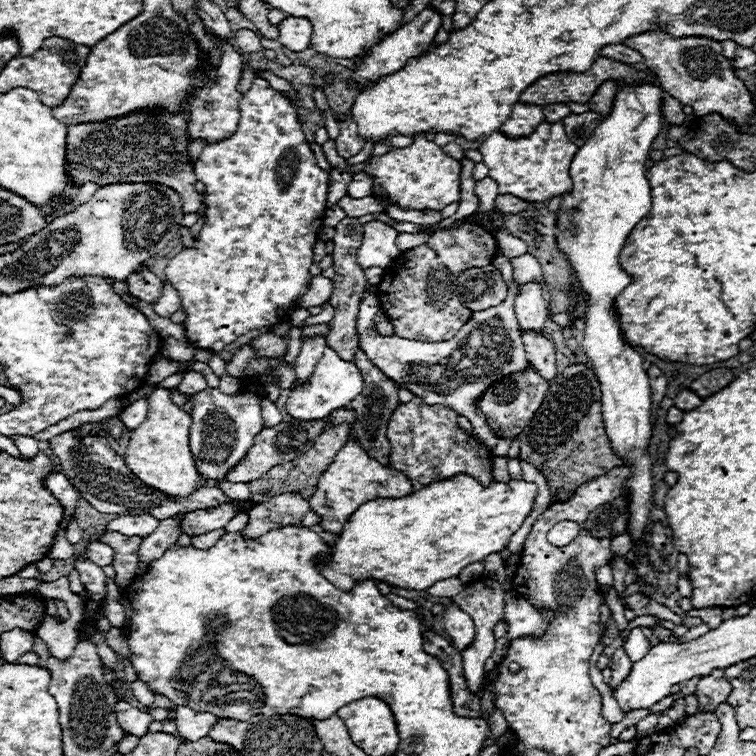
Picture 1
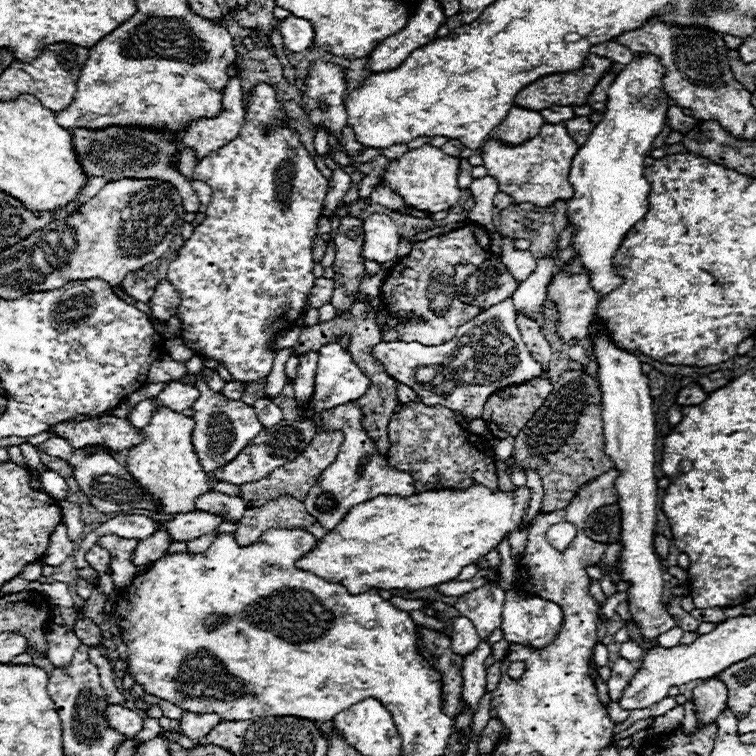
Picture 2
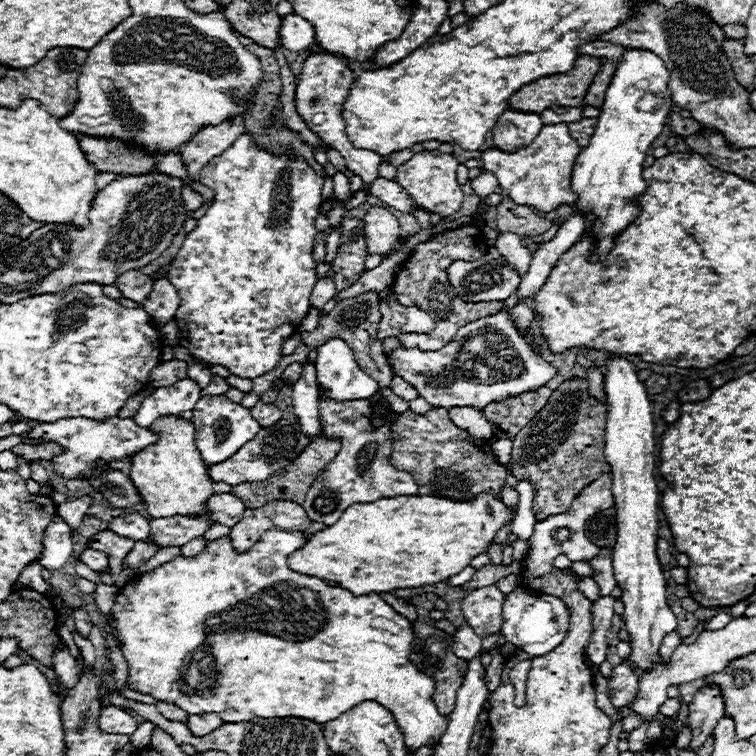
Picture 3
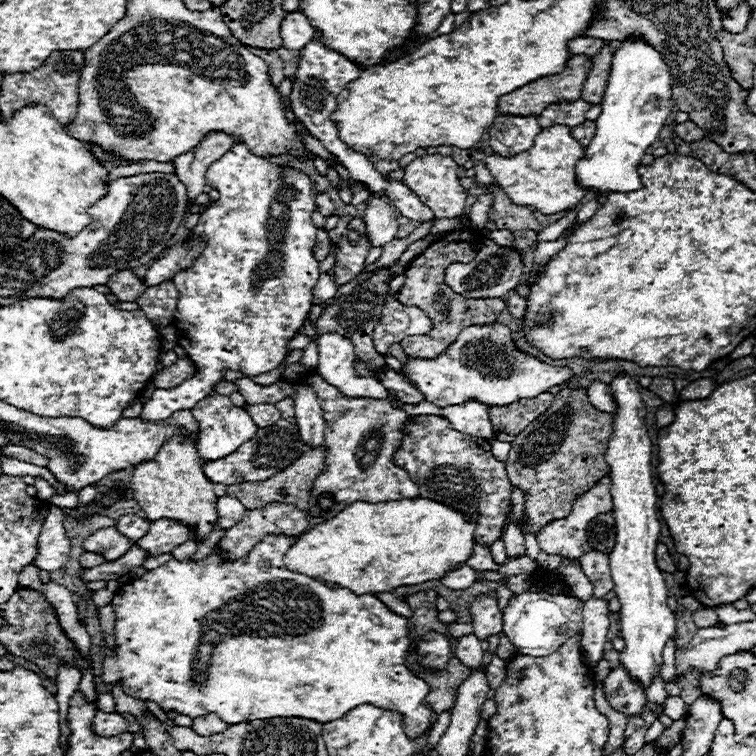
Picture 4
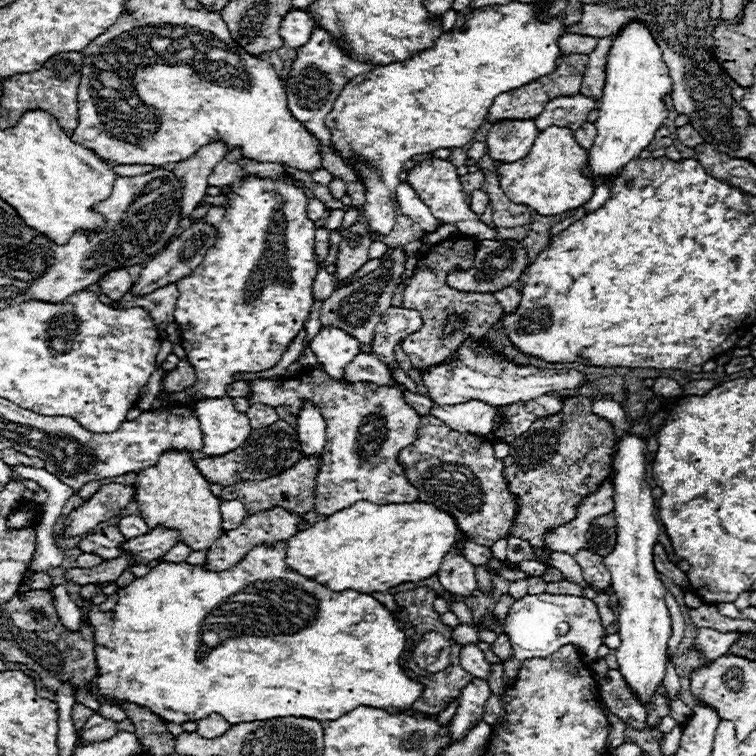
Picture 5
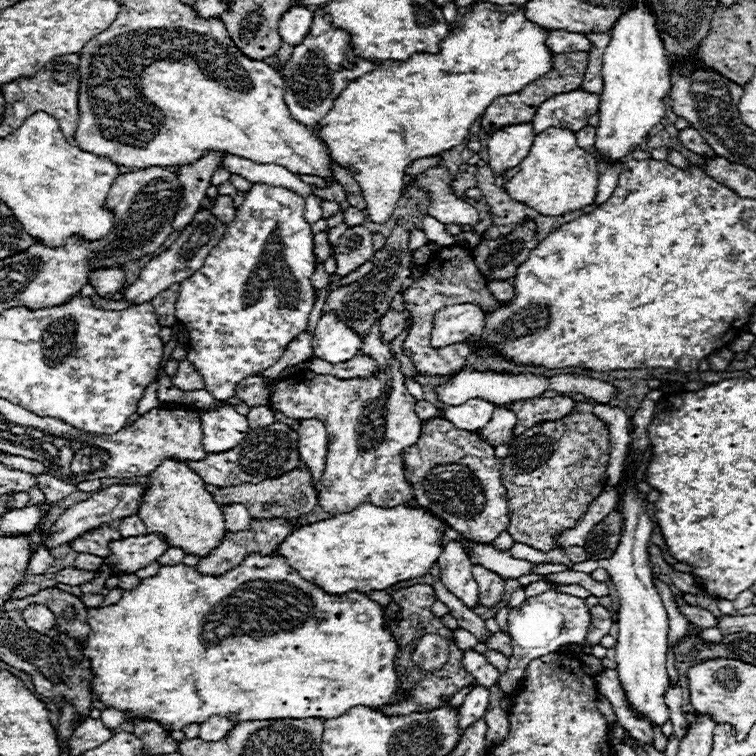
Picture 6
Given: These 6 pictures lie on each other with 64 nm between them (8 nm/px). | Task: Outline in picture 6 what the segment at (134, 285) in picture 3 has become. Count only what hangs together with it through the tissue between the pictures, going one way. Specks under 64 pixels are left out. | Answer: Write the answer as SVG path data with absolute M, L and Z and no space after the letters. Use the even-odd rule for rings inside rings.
M98 268L88 274L88 284L94 286L98 296L112 298L124 288L124 274L120 268Z

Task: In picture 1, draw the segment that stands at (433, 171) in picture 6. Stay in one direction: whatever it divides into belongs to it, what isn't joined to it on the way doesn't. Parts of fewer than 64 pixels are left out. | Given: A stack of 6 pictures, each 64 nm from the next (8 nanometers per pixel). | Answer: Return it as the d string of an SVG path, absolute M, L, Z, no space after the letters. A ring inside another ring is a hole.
M424 134L414 136L414 144L408 148L396 148L390 154L372 158L366 172L374 176L372 194L386 196L406 210L442 210L460 200L460 162L446 156Z

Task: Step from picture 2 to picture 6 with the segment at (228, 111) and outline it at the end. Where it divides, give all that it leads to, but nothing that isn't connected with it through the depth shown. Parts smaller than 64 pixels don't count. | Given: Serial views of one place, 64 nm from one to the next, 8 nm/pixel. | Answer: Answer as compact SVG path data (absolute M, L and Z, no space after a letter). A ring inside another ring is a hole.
M208 152L196 164L180 166L178 180L182 184L182 200L172 222L174 232L182 232L192 222L194 214L200 210L200 204L206 198L206 190L210 186L210 178L216 170L218 160L220 160L218 152Z

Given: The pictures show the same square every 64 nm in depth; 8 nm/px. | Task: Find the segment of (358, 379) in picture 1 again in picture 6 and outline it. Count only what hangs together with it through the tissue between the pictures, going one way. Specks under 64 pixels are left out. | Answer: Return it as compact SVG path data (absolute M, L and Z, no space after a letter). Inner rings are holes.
M328 312L320 318L314 330L312 350L316 358L328 360L330 364L338 364L356 356L360 344L362 338L342 320L338 320L334 312ZM470 398L462 406L448 406L446 410L440 410L440 412L444 414L444 418L452 420L456 428L466 428L466 430L476 432L484 428L484 424L488 424L492 410L494 410L492 402L482 400L482 398Z

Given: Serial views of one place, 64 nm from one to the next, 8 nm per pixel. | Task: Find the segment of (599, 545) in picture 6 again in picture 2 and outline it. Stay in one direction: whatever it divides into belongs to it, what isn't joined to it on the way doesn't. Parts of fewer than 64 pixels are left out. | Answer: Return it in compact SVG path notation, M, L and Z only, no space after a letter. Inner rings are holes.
M608 504L604 508L598 508L588 516L584 524L586 536L592 538L594 542L602 544L612 544L618 542L620 538L620 508L618 504Z

